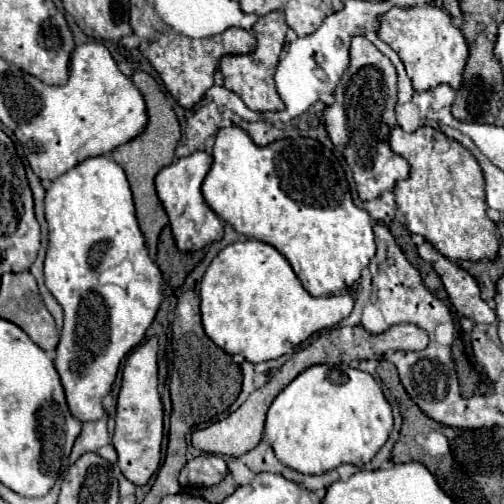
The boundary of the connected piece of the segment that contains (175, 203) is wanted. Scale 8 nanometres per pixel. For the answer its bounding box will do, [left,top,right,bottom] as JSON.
[156,151,224,251]

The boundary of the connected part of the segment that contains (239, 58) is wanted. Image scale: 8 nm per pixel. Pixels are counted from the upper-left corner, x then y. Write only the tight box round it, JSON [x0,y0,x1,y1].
[220,11,288,111]

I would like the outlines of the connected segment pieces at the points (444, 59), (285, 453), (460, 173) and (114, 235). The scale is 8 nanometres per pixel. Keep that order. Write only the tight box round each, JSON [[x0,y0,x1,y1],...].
[[378,7,468,91],[266,365,392,475],[390,125,500,261],[44,155,162,421]]

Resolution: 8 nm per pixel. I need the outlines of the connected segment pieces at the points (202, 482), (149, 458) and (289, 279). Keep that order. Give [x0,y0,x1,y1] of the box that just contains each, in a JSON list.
[[180,455,228,487],[112,337,164,485],[200,239,354,363]]

